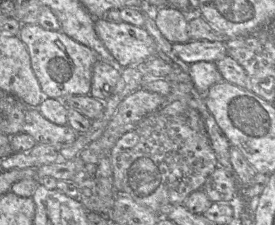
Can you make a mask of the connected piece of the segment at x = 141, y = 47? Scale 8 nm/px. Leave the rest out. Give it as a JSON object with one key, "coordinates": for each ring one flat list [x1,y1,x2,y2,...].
{"coordinates":[[95,18,94,30,119,68,132,66,156,56,154,39,143,27,124,21]]}

